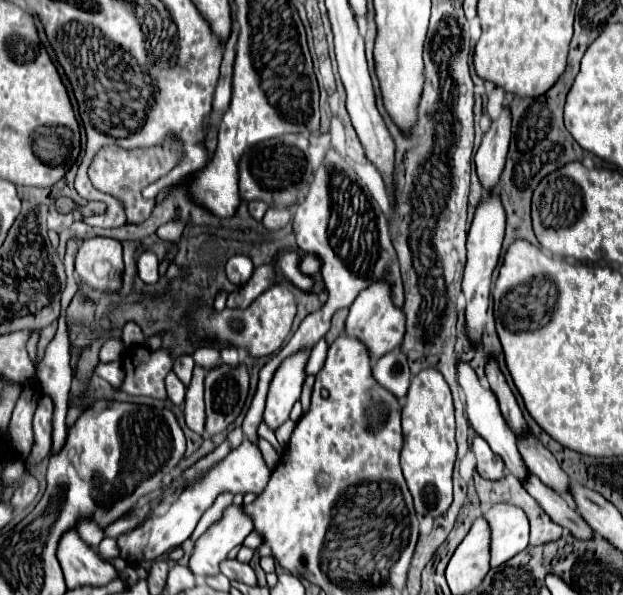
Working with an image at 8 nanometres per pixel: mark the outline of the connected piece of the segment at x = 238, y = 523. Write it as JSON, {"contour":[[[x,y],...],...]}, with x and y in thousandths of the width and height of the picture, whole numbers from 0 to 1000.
{"contour":[[[366,852],[360,869],[340,882],[315,913],[311,913],[311,929],[305,936],[305,960],[318,970],[318,973],[331,973],[331,970],[343,970],[353,963],[353,946],[366,936],[366,929],[379,919],[379,916],[388,916],[388,909],[395,906],[395,899],[408,889],[401,869],[388,866],[388,852]]]}

